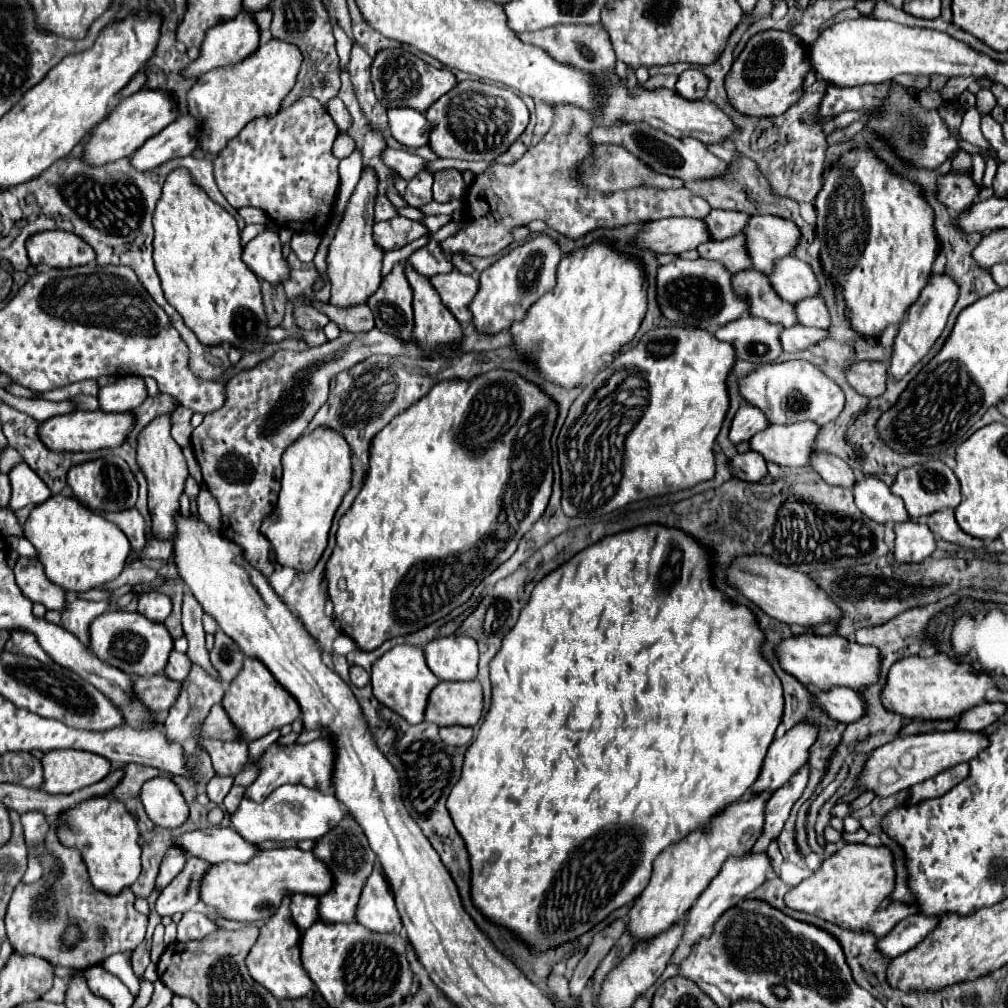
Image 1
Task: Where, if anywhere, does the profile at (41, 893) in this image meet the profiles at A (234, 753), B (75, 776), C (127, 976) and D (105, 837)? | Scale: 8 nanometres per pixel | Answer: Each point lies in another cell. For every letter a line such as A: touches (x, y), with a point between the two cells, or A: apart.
A: apart
B: apart
C: touches (114, 954)
D: touches (84, 865)

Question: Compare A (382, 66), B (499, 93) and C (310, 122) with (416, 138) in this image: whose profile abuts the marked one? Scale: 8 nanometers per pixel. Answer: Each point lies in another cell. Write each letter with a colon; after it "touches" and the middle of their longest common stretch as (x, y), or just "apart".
A: touches (408, 107)
B: touches (430, 127)
C: apart

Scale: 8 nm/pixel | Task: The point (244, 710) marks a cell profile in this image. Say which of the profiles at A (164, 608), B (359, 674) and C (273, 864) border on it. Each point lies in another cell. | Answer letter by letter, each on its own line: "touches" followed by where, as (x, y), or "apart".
A: apart
B: apart
C: apart

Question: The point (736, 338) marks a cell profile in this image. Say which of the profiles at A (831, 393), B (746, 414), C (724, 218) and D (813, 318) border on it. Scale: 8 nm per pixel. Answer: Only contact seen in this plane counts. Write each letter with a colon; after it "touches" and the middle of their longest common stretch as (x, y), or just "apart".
A: touches (766, 363)
B: apart
C: apart
D: apart

